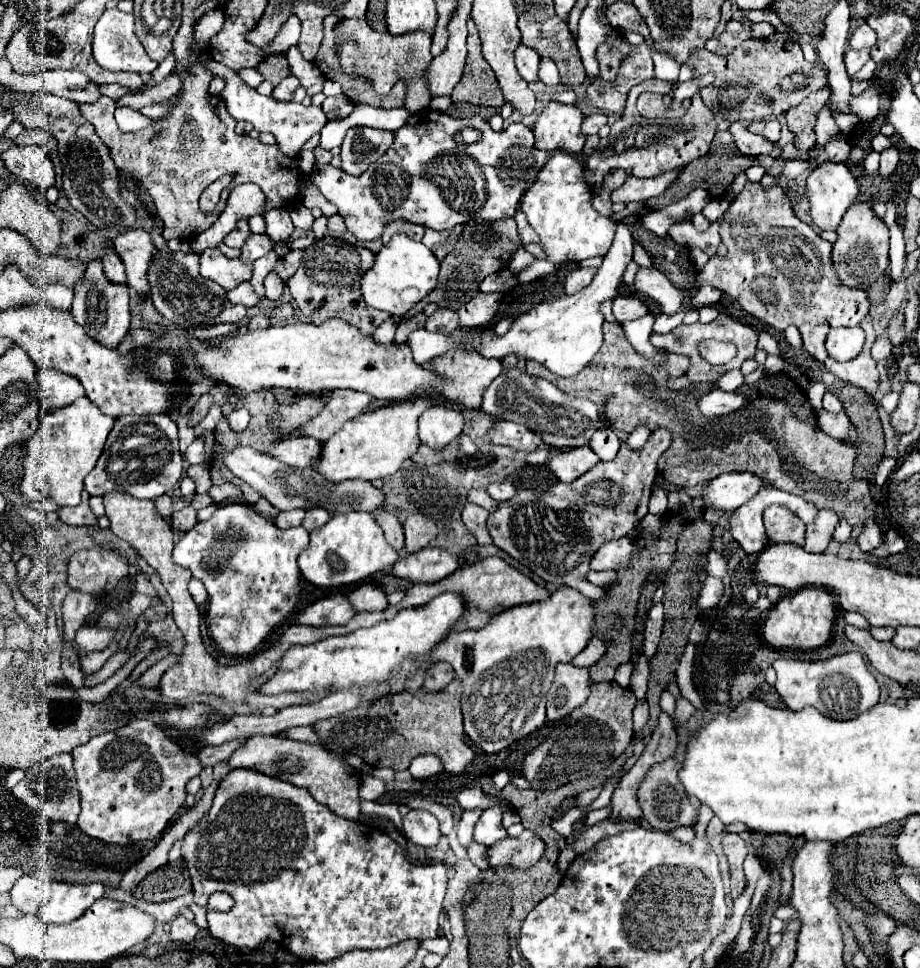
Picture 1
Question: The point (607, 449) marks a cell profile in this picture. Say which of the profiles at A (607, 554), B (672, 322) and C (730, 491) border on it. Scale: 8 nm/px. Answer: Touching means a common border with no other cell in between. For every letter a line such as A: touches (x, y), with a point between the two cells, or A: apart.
A: apart
B: apart
C: apart

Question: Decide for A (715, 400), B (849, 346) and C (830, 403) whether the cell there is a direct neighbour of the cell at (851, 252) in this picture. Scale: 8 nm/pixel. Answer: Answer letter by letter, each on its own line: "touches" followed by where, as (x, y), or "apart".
A: apart
B: apart
C: apart

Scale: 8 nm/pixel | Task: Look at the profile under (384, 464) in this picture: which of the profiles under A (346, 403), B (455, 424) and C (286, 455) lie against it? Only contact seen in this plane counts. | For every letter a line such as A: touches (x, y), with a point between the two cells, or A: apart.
A: touches (344, 423)
B: touches (417, 424)
C: touches (319, 456)

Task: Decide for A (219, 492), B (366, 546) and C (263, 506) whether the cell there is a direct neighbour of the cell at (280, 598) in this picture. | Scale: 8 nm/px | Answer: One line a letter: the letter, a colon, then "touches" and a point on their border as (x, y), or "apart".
A: touches (240, 503)
B: touches (299, 556)
C: touches (261, 514)

